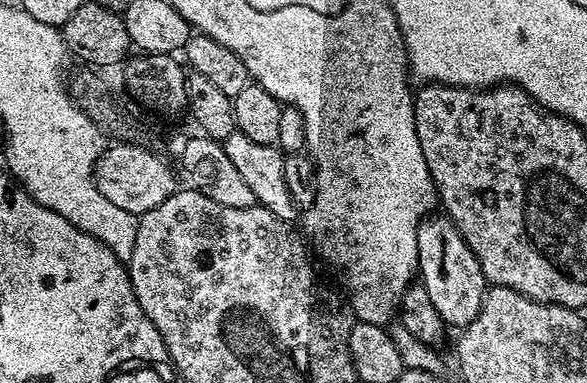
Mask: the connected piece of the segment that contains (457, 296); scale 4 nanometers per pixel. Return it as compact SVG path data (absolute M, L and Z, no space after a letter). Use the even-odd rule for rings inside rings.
M449 217L430 218L423 218L418 226L418 270L420 283L422 279L422 287L426 290L424 299L440 313L447 328L461 329L476 321L488 284L480 263L454 227L454 222Z

